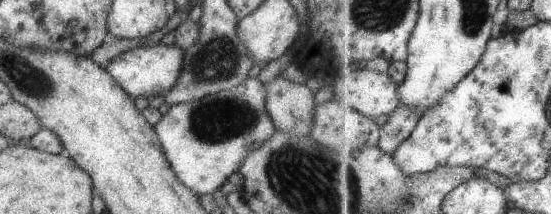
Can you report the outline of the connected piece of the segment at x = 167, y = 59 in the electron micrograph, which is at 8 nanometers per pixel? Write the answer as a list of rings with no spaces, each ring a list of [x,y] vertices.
[[[158,42],[152,47],[139,47],[123,52],[112,59],[104,69],[128,95],[133,97],[165,96],[176,84],[182,70],[183,50],[176,45],[163,45]]]

